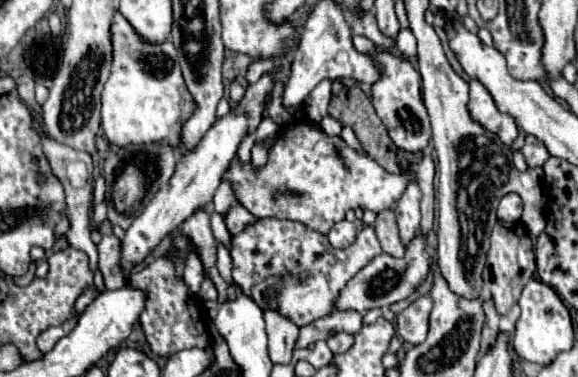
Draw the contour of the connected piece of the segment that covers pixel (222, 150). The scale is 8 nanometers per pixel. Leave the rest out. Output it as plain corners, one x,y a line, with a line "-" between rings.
264,75
260,81
248,85
244,99
238,103
236,109
232,109
228,115
216,119
214,127
202,137
198,143
196,151
186,153
178,159
176,173
164,185
154,199
142,209
142,213
132,221
132,225
126,229
126,237
122,239
122,251
120,251
120,267
124,273
132,273
132,269
142,263
152,251
158,247
158,243
168,237
176,227
184,223
196,209
202,209
206,203
212,201
214,191
218,189
224,171
228,169
232,157
236,155
236,149
246,133
256,131
258,123
262,121
262,111
264,111
264,101
270,99
272,93
272,77

